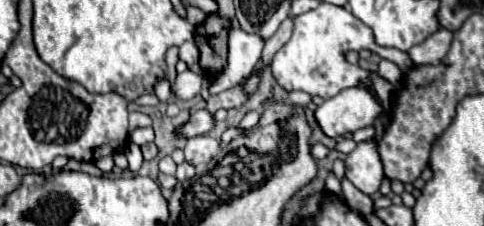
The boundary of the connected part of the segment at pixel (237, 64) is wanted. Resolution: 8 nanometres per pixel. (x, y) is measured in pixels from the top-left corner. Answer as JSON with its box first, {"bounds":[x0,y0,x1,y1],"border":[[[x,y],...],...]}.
{"bounds":[209,27,265,95],"border":[[[233,27],[231,29],[231,39],[229,39],[229,63],[223,75],[213,83],[209,89],[211,95],[217,95],[235,83],[239,83],[259,61],[261,51],[263,51],[265,41],[261,39],[259,33],[245,33],[243,29]]]}

